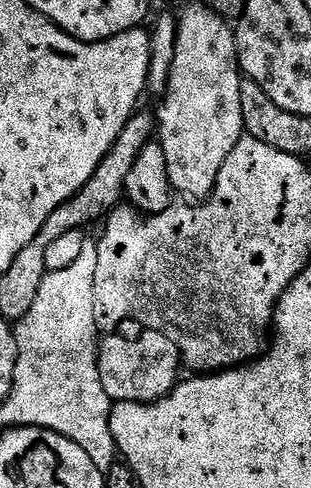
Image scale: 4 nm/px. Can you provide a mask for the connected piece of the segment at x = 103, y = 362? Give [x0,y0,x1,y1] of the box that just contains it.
[98,330,180,403]

